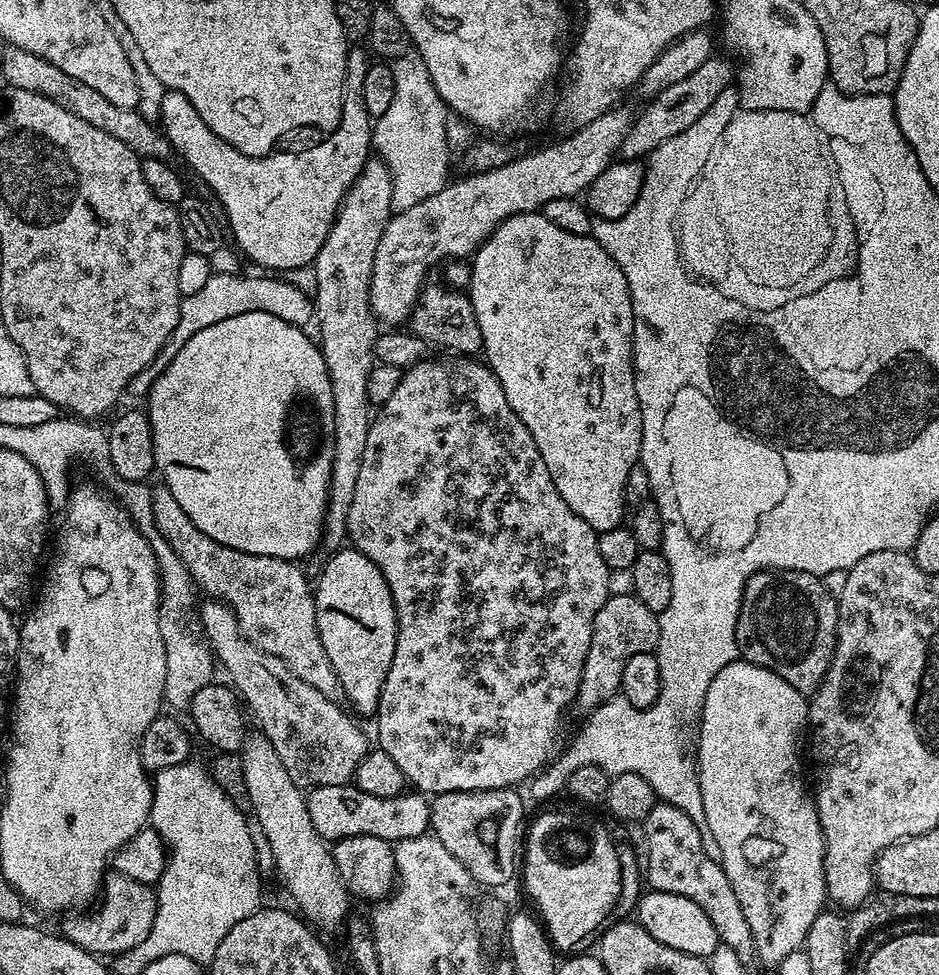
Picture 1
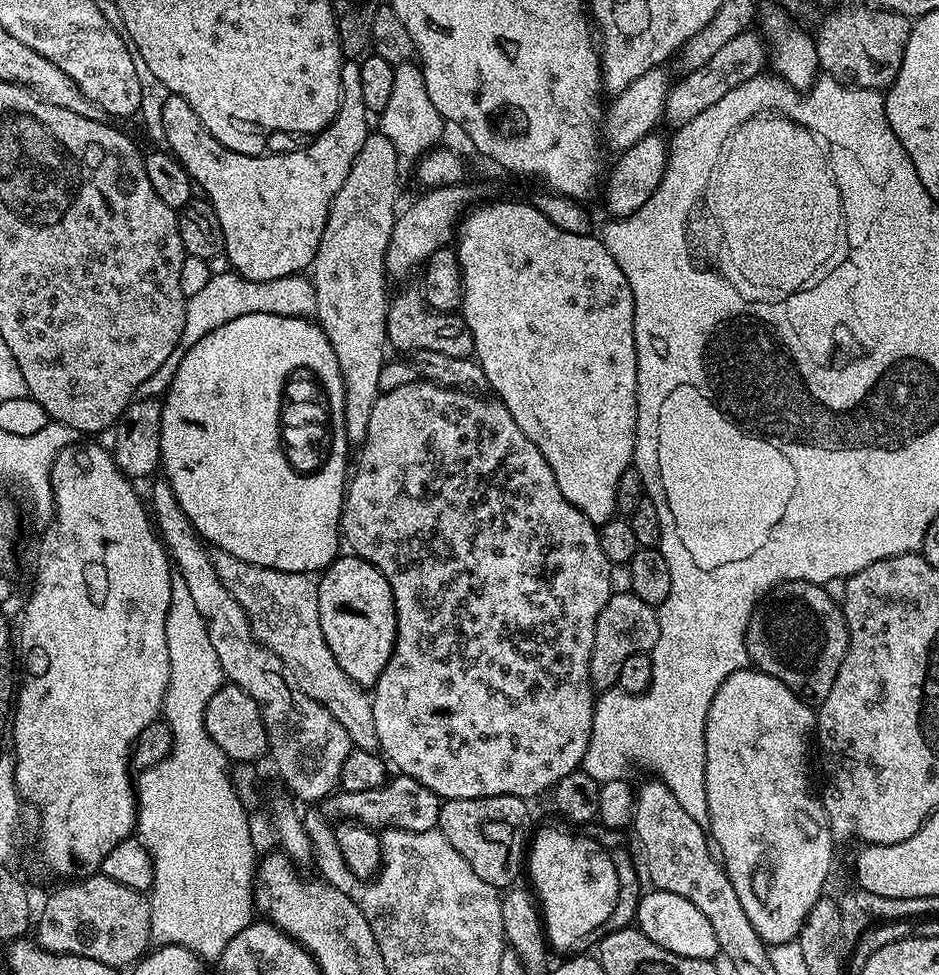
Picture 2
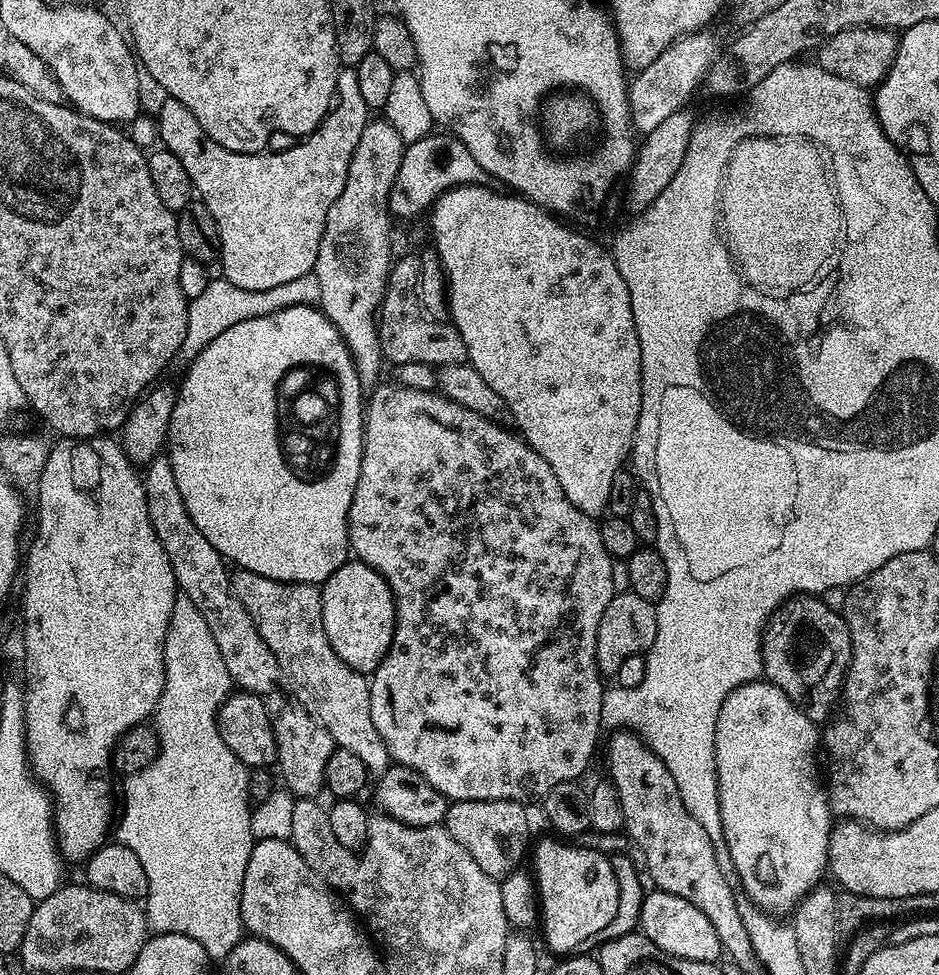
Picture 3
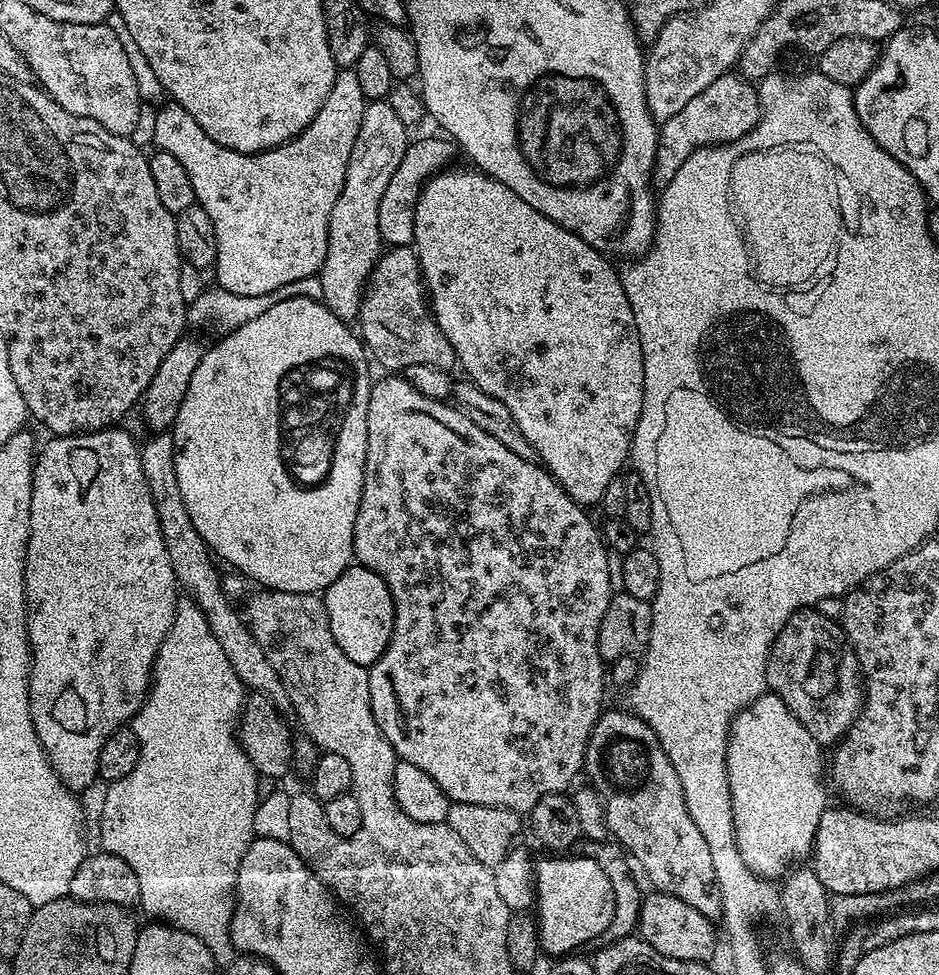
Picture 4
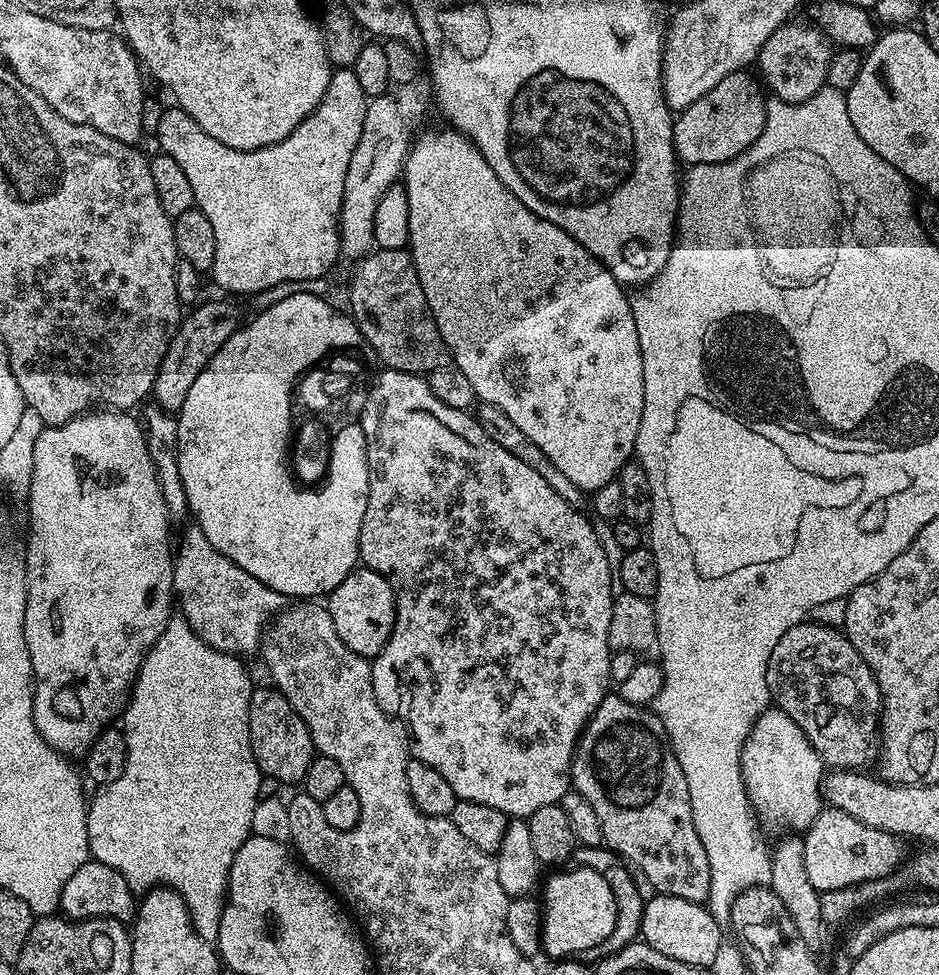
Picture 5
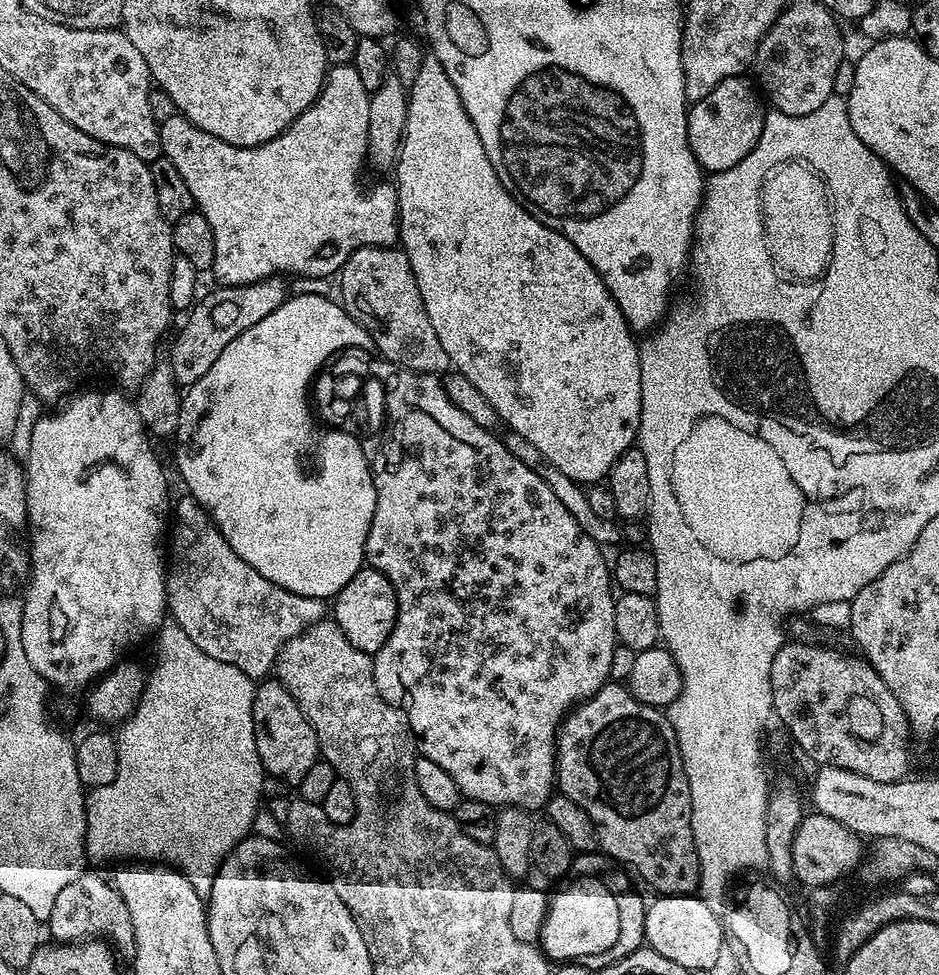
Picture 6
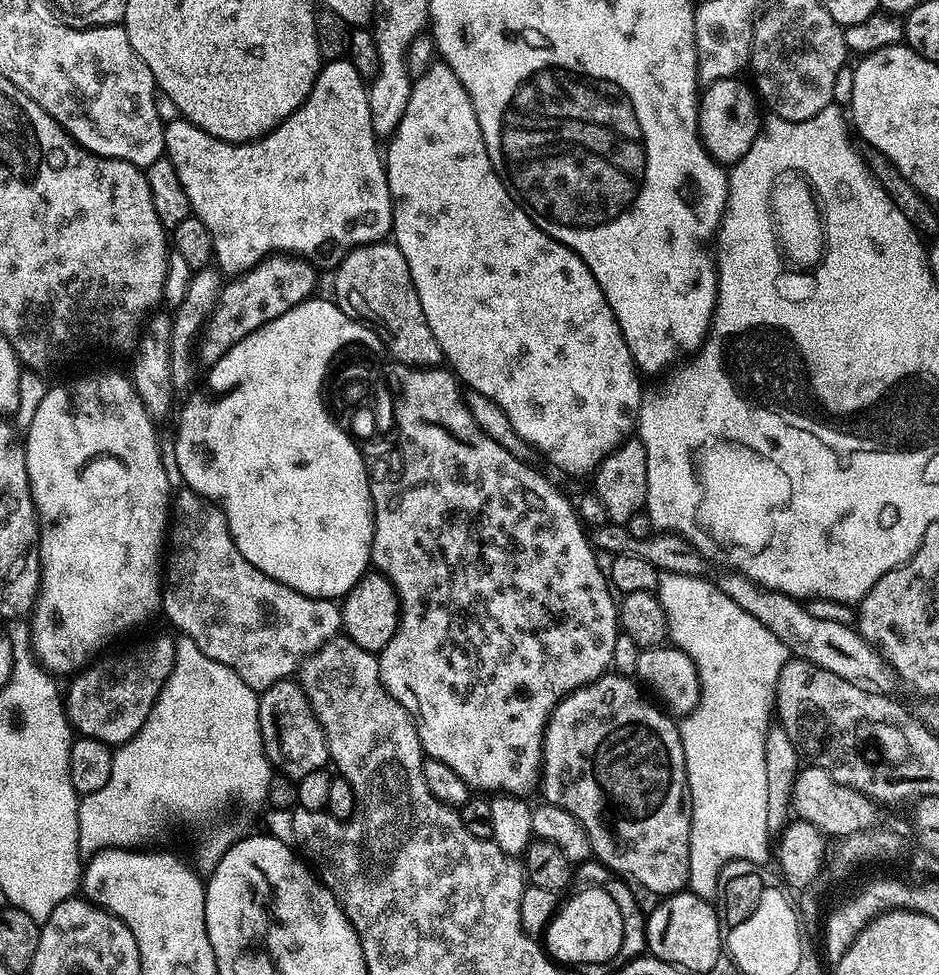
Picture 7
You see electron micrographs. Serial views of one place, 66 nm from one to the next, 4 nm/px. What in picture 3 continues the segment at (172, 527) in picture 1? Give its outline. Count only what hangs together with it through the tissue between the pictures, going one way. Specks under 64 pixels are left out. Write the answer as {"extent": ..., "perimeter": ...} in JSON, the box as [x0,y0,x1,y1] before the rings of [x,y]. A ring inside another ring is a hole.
{"extent":[231,570,390,774],"perimeter":[[[243,570],[231,573],[232,589],[246,606],[262,642],[278,658],[286,688],[297,704],[302,705],[311,716],[332,735],[337,748],[350,750],[366,762],[369,773],[380,774],[389,767],[390,757],[382,734],[370,718],[370,680],[365,673],[354,670],[338,658],[330,638],[326,638],[326,626],[322,622],[322,598],[320,588],[314,584],[287,584],[274,578],[262,578]]]}

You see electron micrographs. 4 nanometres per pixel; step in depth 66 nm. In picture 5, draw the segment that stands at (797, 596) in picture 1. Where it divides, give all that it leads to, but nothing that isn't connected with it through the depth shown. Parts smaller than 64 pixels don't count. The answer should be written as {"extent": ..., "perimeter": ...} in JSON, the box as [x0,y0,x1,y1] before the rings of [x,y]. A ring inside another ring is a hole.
{"extent":[766,622,882,770],"perimeter":[[[801,622],[786,630],[770,654],[769,665],[766,666],[766,686],[771,703],[798,722],[798,730],[806,734],[810,746],[814,746],[825,765],[836,770],[860,770],[865,767],[863,764],[877,759],[878,725],[882,715],[880,687],[870,666],[866,666],[841,629]]]}

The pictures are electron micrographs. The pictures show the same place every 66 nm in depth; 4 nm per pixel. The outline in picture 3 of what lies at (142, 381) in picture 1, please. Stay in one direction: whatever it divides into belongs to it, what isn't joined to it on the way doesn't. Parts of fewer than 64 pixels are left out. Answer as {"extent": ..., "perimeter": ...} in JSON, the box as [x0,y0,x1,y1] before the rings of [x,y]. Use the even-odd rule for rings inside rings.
{"extent":[175,272,321,367],"perimeter":[[[314,272],[294,278],[285,285],[274,286],[269,290],[245,290],[234,286],[229,280],[222,278],[208,282],[206,289],[188,303],[187,334],[182,346],[176,351],[175,363],[181,367],[188,367],[193,358],[199,354],[214,338],[228,330],[238,322],[249,318],[265,317],[277,313],[278,310],[288,309],[290,306],[310,305],[315,307],[321,300],[318,278]]]}

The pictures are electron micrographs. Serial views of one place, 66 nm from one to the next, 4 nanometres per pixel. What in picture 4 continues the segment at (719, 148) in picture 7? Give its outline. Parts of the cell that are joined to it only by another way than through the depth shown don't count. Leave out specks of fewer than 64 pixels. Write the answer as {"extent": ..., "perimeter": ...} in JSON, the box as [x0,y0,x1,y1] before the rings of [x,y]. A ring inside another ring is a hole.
{"extent":[653,72,760,186],"perimeter":[[[734,72],[715,79],[693,101],[682,106],[678,114],[661,123],[653,168],[655,183],[663,186],[672,181],[679,167],[697,147],[715,147],[745,139],[748,132],[760,123],[760,116],[759,91],[751,81]]]}

